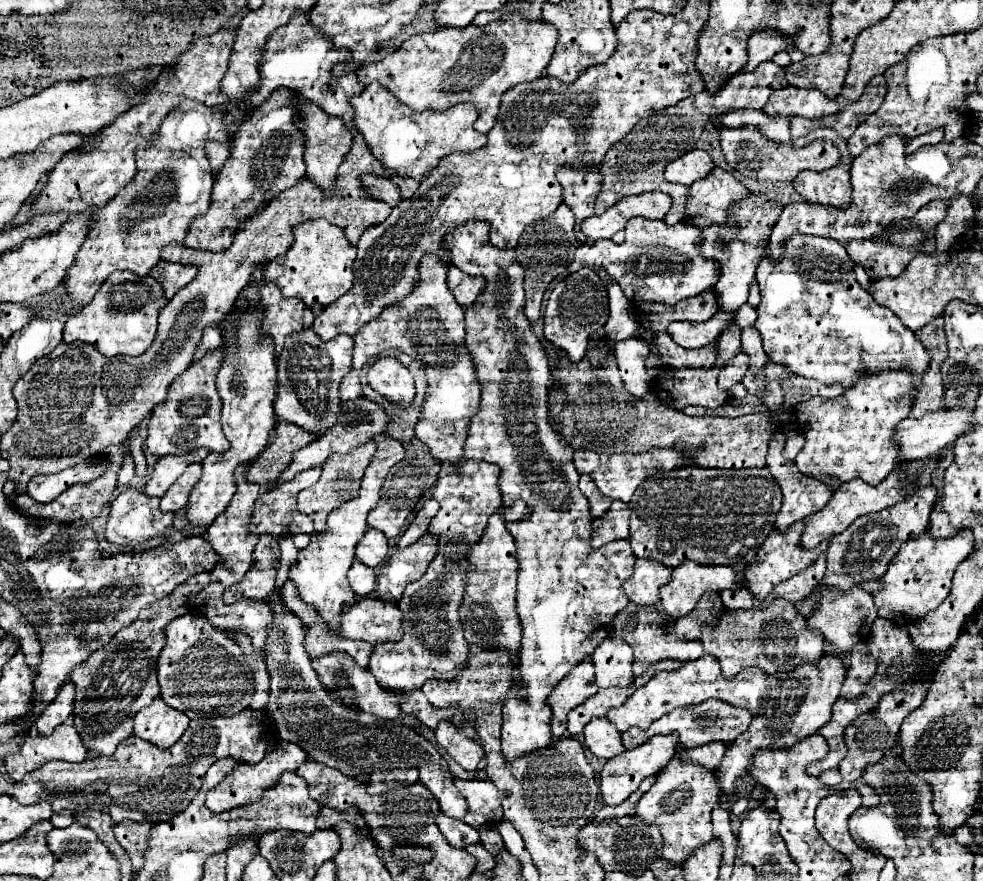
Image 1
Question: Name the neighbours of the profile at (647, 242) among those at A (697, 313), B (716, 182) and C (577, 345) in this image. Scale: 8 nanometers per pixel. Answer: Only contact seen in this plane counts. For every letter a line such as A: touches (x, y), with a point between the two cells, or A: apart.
A: touches (682, 299)
B: touches (694, 224)
C: touches (581, 268)

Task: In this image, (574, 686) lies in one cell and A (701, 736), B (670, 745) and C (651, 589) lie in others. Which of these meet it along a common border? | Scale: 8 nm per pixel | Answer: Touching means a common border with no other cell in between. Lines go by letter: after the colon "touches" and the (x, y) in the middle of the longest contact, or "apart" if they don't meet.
A: apart
B: apart
C: apart

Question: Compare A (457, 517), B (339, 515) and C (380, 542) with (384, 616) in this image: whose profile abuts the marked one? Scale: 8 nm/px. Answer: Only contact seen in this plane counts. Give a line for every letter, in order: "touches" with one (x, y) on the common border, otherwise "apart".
A: touches (401, 627)
B: touches (341, 614)
C: apart

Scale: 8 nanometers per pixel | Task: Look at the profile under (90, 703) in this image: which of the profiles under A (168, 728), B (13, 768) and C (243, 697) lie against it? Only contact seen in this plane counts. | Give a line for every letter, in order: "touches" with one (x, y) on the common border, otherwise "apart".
A: touches (149, 704)
B: touches (81, 736)
C: touches (162, 648)

